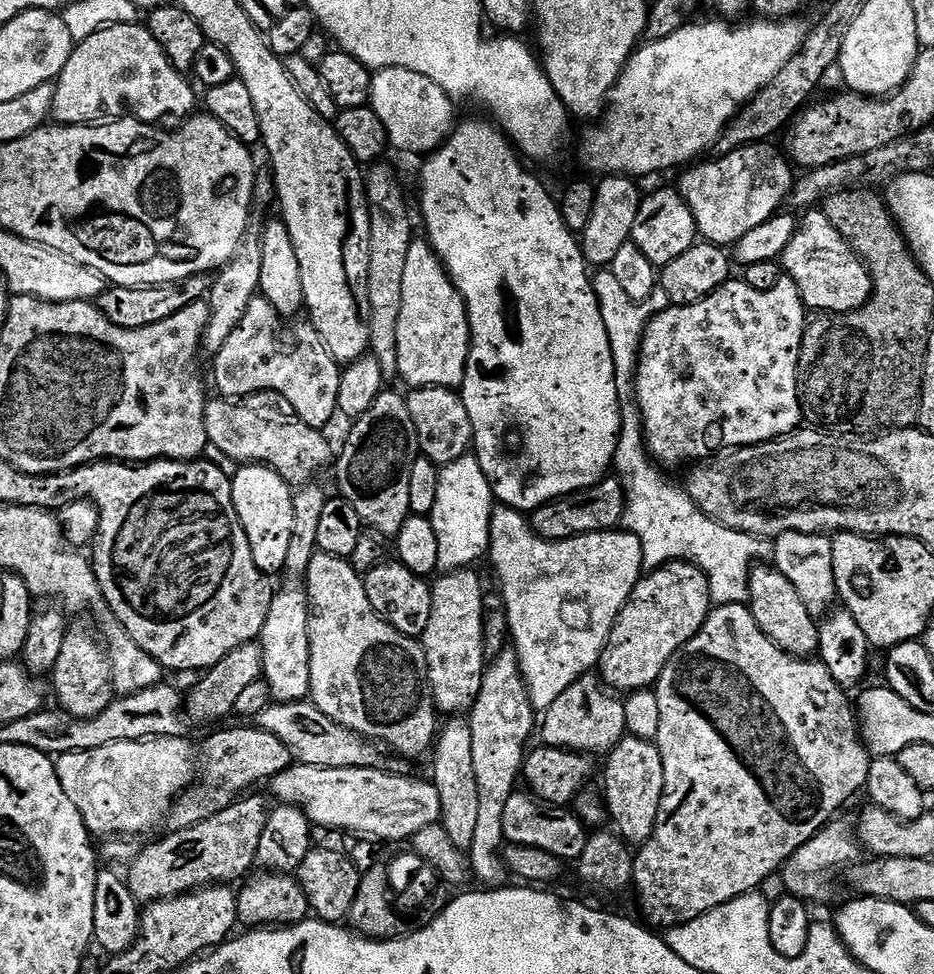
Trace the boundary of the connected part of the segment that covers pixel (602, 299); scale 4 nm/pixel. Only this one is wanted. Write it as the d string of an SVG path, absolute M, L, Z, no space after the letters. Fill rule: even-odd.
M600 270L595 273L592 285L598 298L598 306L602 310L602 322L606 322L606 334L610 338L610 354L614 358L614 370L616 371L616 385L620 395L620 434L616 438L616 453L612 459L614 472L622 478L624 493L626 494L627 506L624 508L622 521L623 531L634 534L642 542L642 558L645 569L660 568L673 560L685 560L687 564L694 564L701 568L710 582L710 594L713 605L718 604L747 604L748 583L750 574L757 562L768 562L774 556L774 544L771 539L754 534L746 534L742 530L730 530L718 522L714 522L706 514L702 514L693 500L688 496L683 487L675 488L666 477L665 473L654 463L648 455L644 443L644 421L640 419L640 410L636 407L634 399L634 385L636 382L636 365L640 355L640 343L644 337L646 326L662 310L670 307L666 298L666 290L659 286L645 300L632 300L626 290L622 290L618 278L614 278L611 270Z

